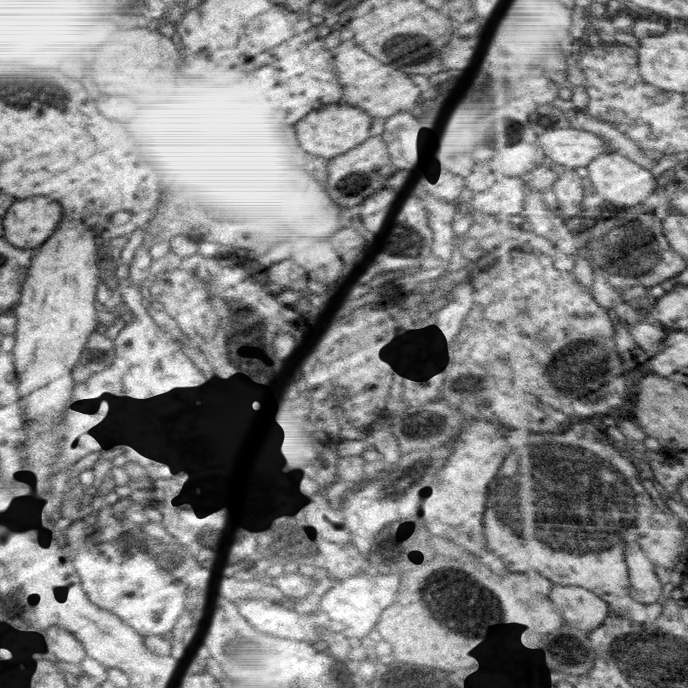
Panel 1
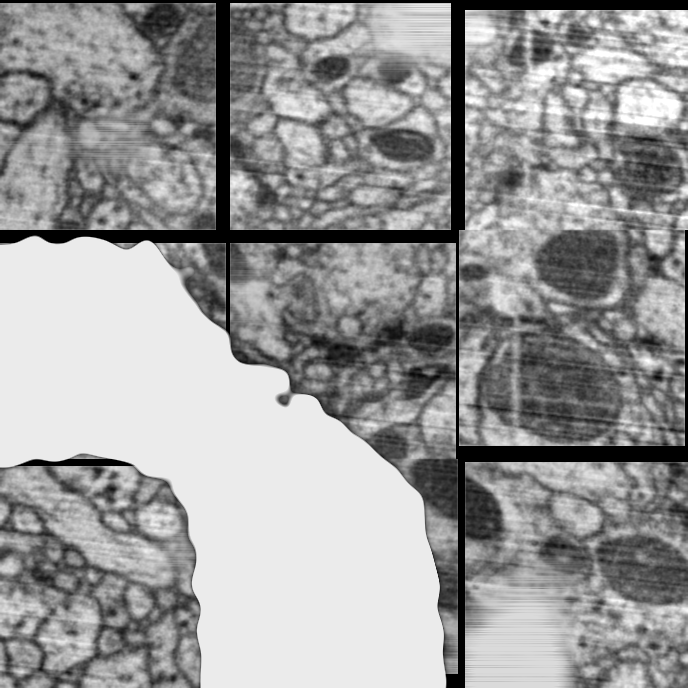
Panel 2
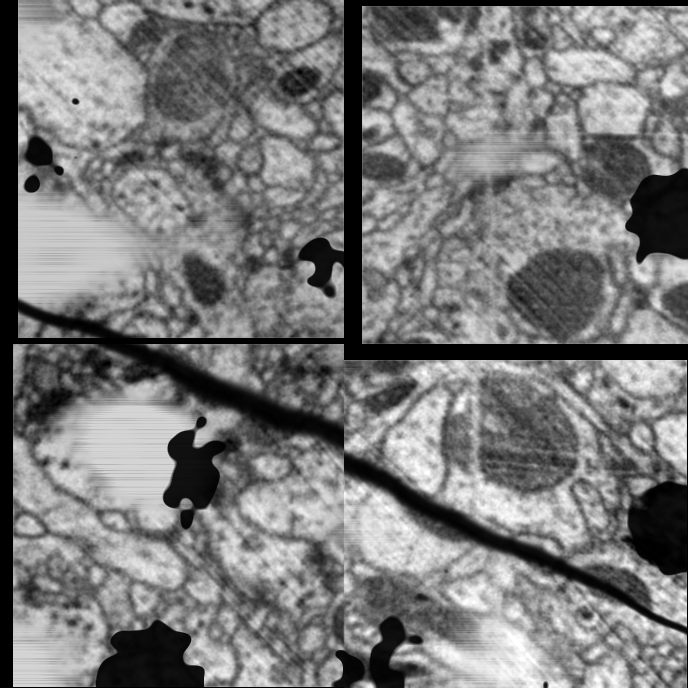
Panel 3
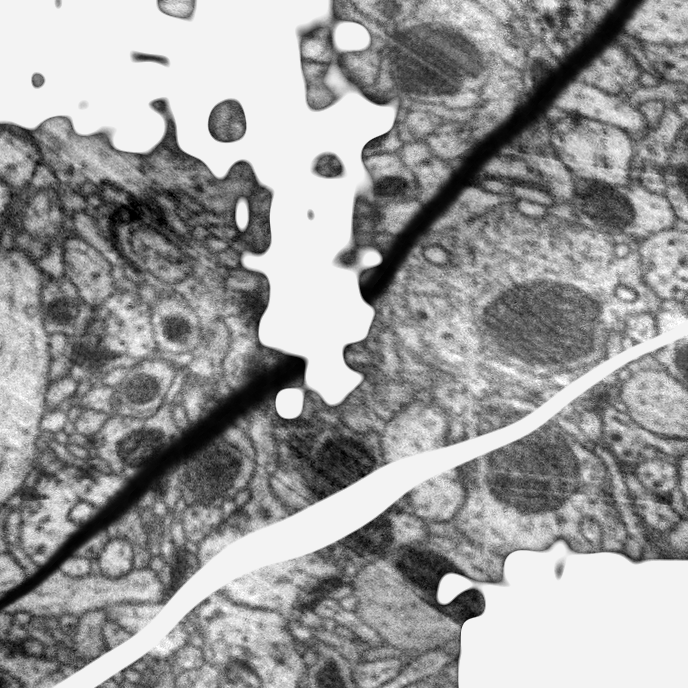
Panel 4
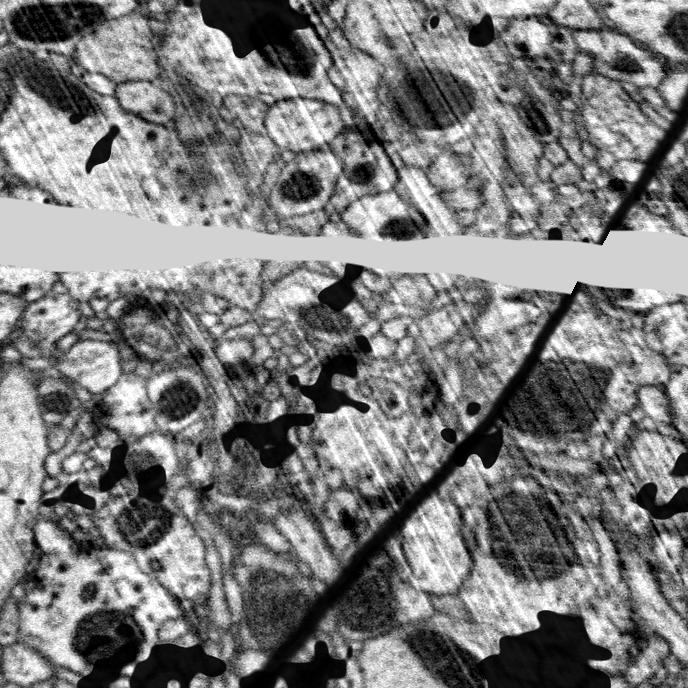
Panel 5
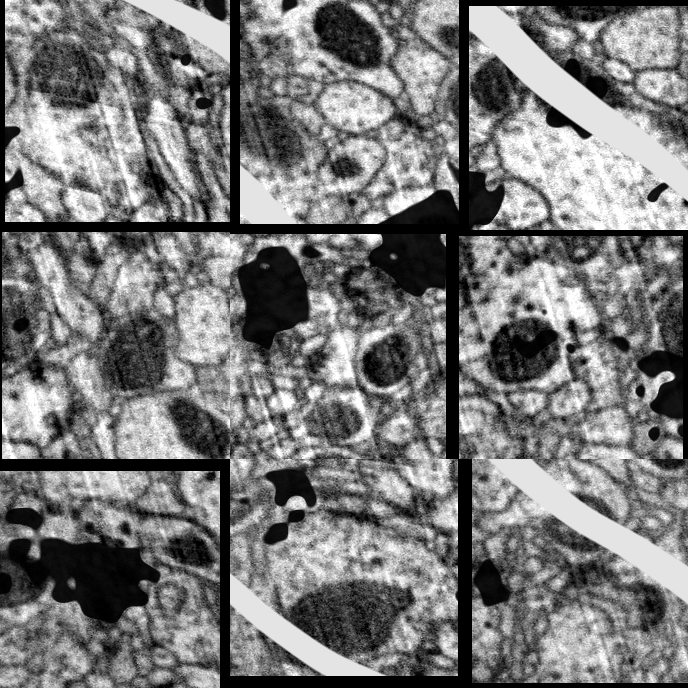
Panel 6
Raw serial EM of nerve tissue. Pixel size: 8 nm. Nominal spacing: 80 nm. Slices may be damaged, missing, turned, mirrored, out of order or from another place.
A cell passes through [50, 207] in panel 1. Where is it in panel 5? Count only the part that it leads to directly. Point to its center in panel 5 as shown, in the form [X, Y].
[24, 274]

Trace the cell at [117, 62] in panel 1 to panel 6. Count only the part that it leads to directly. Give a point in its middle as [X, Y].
[647, 39]

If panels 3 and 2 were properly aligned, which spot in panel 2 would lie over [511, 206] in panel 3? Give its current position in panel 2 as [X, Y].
[547, 199]

